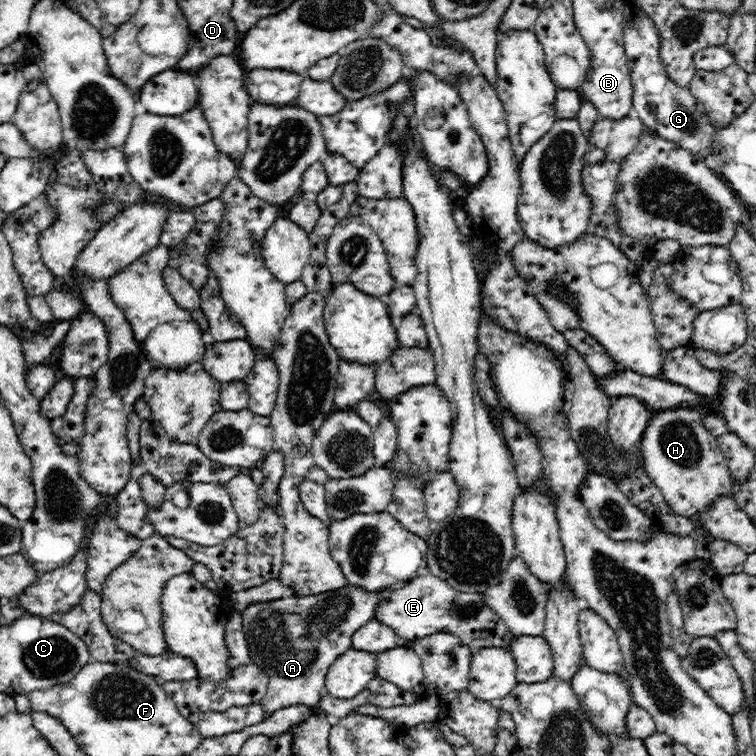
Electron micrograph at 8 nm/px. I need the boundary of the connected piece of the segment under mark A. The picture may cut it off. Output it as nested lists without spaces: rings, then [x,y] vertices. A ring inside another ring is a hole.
[[[348,583],[338,590],[312,596],[292,596],[249,604],[242,613],[251,663],[268,674],[267,694],[260,705],[267,715],[286,706],[306,705],[316,710],[325,691],[330,666],[351,649],[352,635],[374,619],[376,608],[386,600],[384,590],[370,592]]]

